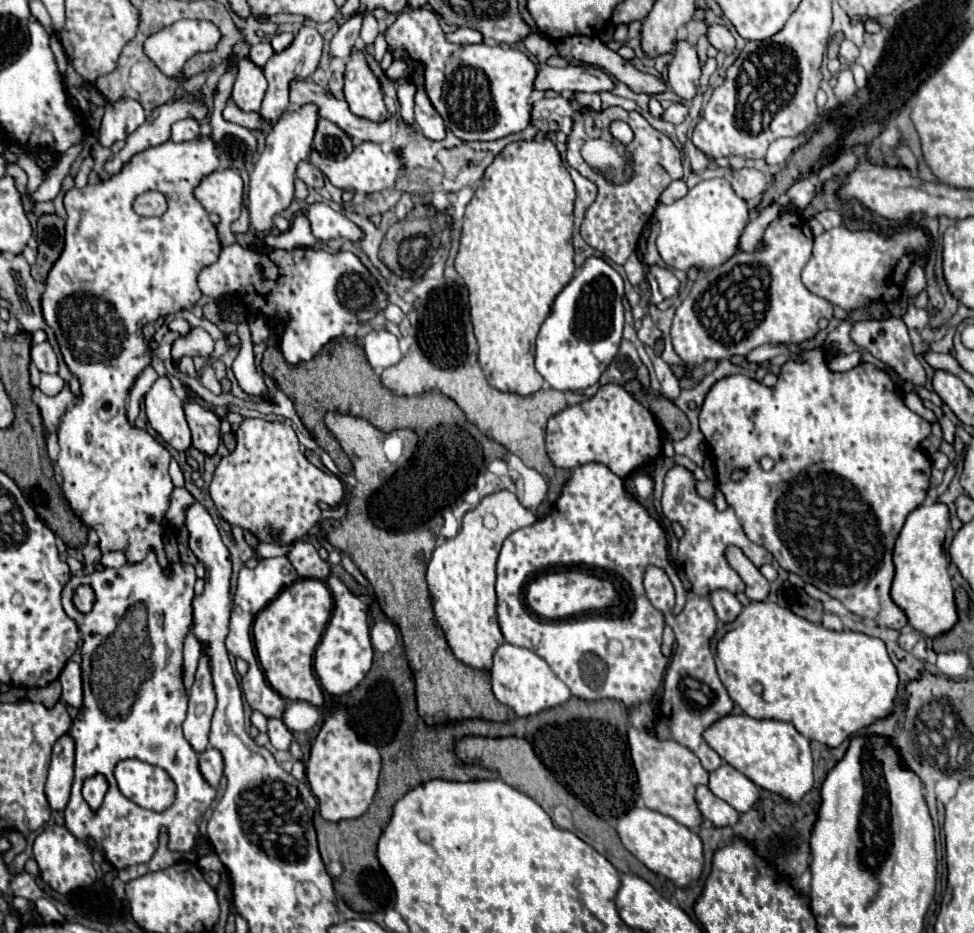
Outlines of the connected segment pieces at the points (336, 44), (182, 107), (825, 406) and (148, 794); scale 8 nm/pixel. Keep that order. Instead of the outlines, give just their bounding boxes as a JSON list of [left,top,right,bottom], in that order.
[[329,16,361,60],[105,98,207,174],[699,348,931,630],[115,760,175,812]]

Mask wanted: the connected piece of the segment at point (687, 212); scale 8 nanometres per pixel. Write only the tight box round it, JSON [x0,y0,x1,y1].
[655,178,749,270]

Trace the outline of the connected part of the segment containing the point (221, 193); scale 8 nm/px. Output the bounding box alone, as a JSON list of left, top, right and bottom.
[195,168,243,234]

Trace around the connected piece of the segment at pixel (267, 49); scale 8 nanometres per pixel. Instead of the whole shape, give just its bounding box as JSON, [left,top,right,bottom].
[247,40,273,68]

